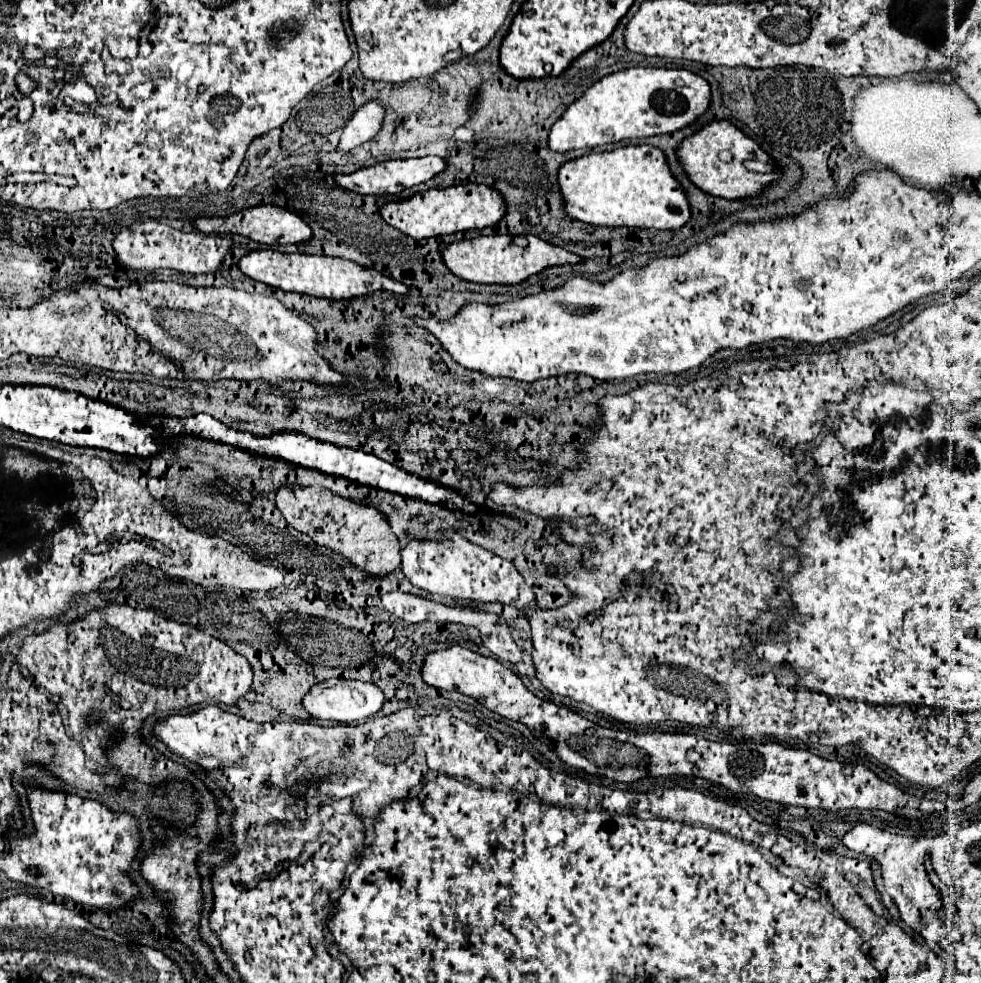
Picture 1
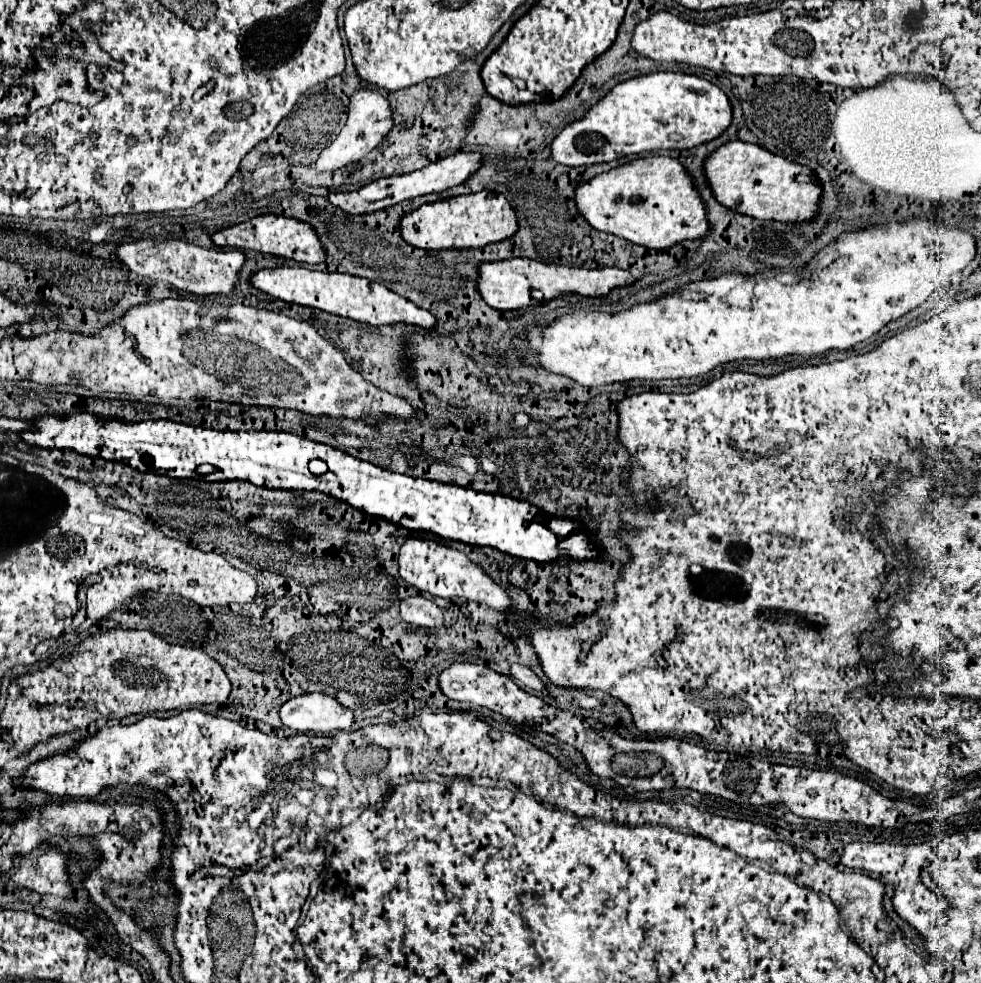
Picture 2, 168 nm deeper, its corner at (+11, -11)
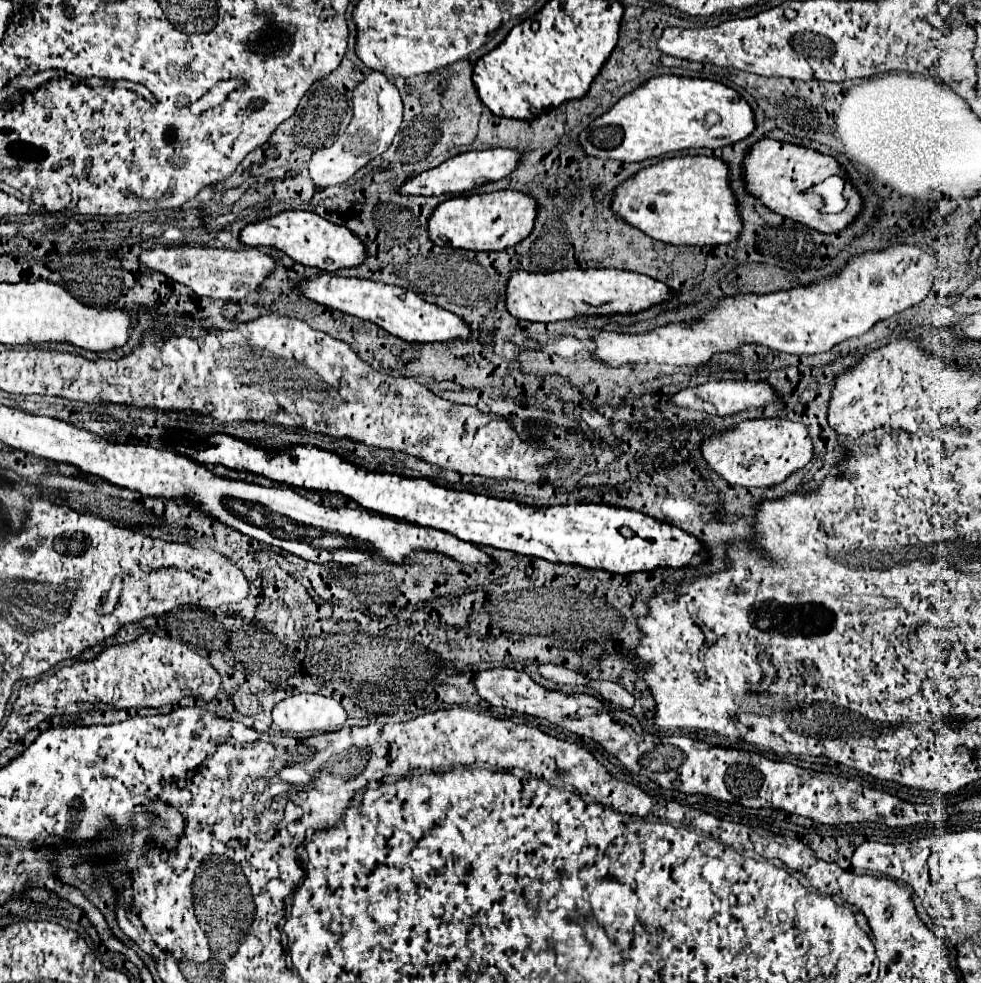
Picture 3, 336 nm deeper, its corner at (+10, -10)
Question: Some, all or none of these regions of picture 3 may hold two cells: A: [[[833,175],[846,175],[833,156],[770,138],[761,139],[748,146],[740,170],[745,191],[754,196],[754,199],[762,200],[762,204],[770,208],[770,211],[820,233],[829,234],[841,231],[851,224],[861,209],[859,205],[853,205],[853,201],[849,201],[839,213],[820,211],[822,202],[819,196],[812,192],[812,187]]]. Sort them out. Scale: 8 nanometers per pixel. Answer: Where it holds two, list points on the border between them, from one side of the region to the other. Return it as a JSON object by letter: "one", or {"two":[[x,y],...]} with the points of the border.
{"A":"one"}

